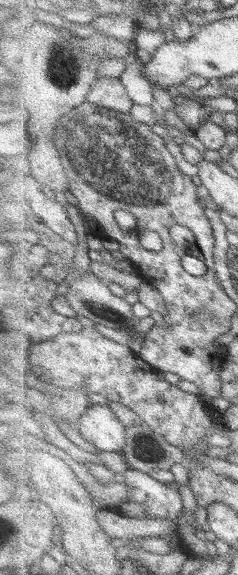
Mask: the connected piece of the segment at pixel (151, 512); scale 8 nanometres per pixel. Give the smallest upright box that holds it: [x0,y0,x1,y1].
[124,470,196,558]

